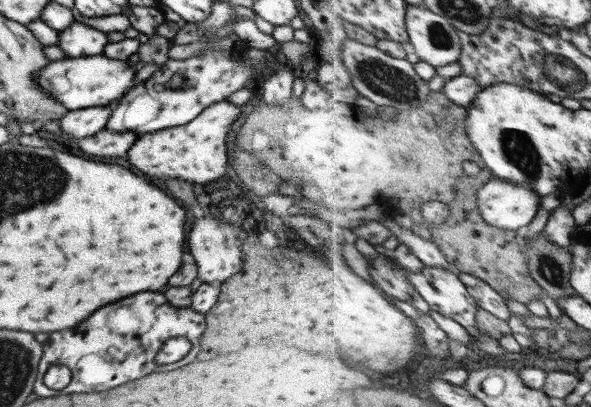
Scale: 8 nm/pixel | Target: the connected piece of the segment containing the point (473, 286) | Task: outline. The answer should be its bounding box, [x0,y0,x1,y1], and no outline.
[457,272,511,320]

